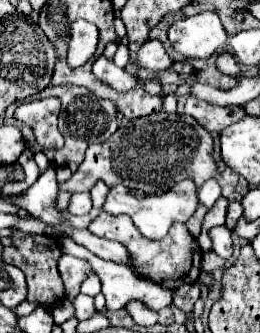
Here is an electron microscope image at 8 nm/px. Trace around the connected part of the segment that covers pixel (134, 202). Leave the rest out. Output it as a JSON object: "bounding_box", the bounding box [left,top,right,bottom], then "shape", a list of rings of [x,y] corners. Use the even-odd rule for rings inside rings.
{"bounding_box":[103,181,199,239],"shape":[[[181,181],[179,185],[175,185],[173,189],[169,189],[167,193],[161,193],[161,195],[141,195],[137,191],[125,189],[125,185],[117,185],[109,191],[103,211],[111,213],[111,215],[121,215],[121,213],[129,215],[147,239],[163,239],[175,221],[185,223],[195,213],[197,203],[199,203],[197,189],[195,189],[193,181]]]}

